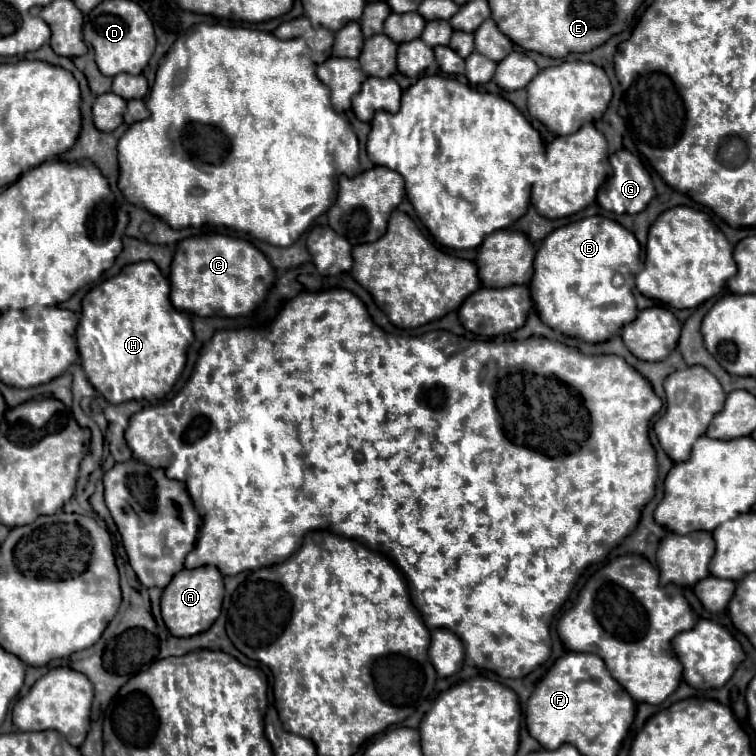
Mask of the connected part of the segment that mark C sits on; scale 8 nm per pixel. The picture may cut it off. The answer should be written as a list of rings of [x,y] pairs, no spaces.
[[[205,233],[197,237],[187,237],[177,245],[169,281],[171,281],[171,301],[179,311],[199,317],[239,317],[253,313],[255,307],[265,299],[269,287],[275,283],[275,273],[267,257],[249,241],[221,233]]]

